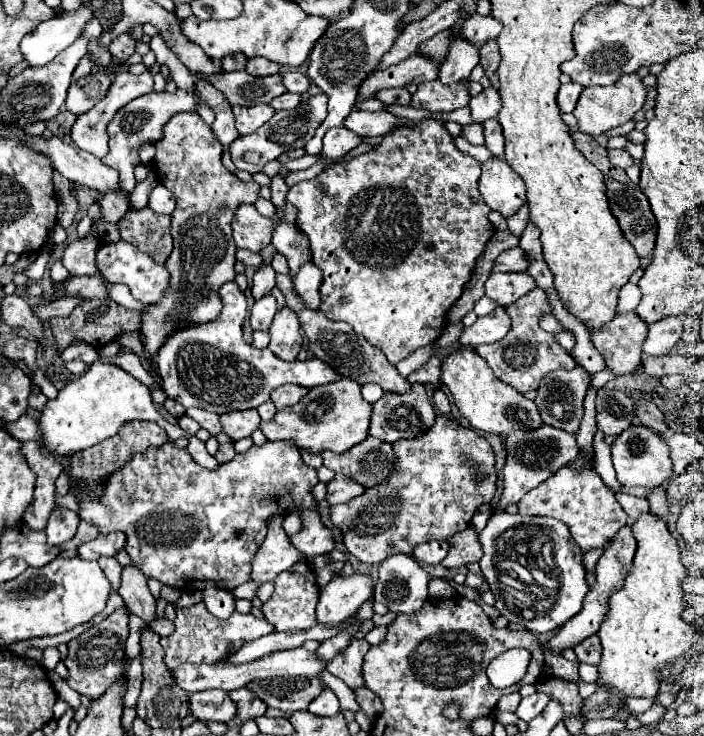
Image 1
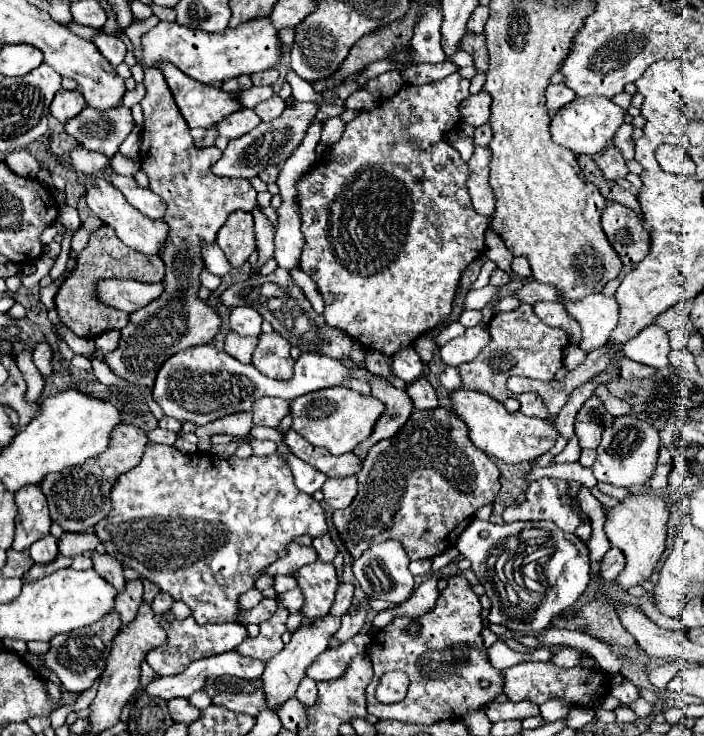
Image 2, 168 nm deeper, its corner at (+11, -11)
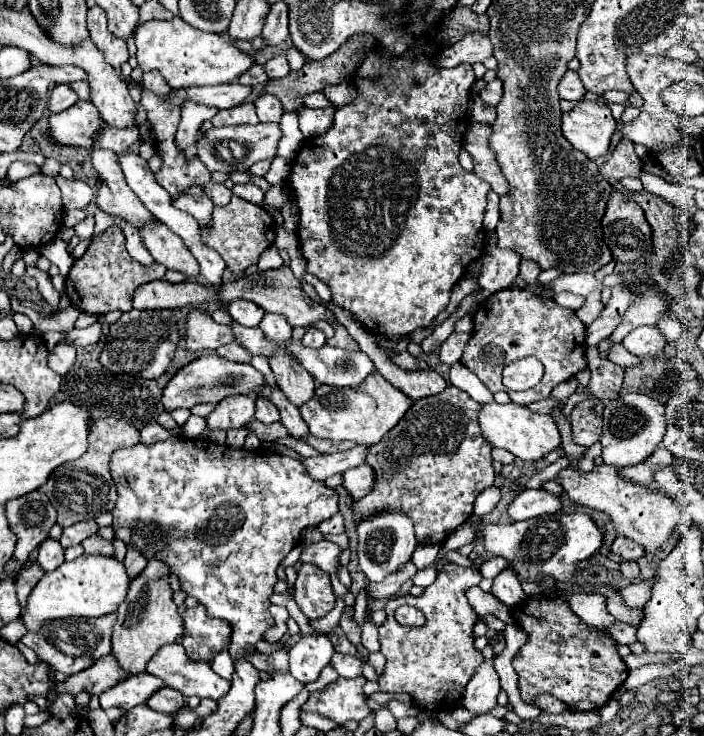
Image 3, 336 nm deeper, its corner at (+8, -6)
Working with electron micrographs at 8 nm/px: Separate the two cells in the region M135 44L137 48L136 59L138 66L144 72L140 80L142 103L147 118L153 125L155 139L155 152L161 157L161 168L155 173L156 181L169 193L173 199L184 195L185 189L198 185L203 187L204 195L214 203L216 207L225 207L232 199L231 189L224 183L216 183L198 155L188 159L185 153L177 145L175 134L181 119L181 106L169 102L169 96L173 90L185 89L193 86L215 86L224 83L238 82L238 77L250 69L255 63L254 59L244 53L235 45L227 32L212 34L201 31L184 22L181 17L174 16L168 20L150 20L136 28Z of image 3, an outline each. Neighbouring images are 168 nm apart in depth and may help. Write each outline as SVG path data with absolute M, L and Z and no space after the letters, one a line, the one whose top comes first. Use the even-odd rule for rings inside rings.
M174 16L168 20L150 20L136 28L136 59L143 72L157 70L173 90L193 86L215 86L238 82L238 77L250 69L254 59L235 45L227 32L212 34L201 31Z
M151 70L143 73L143 76L139 82L142 85L142 94L140 103L142 103L145 111L147 111L147 118L151 125L153 125L153 135L155 139L153 145L155 145L155 152L161 157L161 168L158 173L155 173L156 181L169 193L169 196L173 199L178 199L181 195L184 195L185 189L198 185L203 187L205 191L204 195L207 195L209 199L214 203L216 207L225 207L232 199L231 189L228 189L224 183L216 183L211 177L212 171L209 171L203 162L199 160L198 155L188 159L185 157L185 153L177 145L175 141L175 134L181 119L181 106L176 103L169 102L169 96L172 94L172 87L168 86L167 82L164 82L163 75L157 70Z

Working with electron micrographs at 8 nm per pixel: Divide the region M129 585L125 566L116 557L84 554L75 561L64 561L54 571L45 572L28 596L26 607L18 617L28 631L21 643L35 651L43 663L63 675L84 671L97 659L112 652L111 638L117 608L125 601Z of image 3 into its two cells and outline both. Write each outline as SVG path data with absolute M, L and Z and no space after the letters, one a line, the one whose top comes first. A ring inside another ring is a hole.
M84 554L75 561L64 561L54 571L45 572L18 618L28 632L38 632L45 623L56 619L101 617L117 612L126 599L129 585L125 566L116 557Z
M116 612L96 618L56 619L45 623L38 632L27 632L20 641L55 671L66 676L76 675L112 652L111 638L115 623Z

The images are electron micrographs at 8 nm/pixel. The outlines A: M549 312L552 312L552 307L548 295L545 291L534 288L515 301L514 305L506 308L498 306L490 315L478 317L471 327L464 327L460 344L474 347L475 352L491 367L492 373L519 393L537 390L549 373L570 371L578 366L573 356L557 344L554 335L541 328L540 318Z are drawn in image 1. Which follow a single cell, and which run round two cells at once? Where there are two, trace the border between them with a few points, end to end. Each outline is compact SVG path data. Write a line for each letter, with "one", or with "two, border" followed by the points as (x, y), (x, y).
A: two, border (506, 308), (509, 327), (505, 334), (499, 340), (479, 344), (475, 348)

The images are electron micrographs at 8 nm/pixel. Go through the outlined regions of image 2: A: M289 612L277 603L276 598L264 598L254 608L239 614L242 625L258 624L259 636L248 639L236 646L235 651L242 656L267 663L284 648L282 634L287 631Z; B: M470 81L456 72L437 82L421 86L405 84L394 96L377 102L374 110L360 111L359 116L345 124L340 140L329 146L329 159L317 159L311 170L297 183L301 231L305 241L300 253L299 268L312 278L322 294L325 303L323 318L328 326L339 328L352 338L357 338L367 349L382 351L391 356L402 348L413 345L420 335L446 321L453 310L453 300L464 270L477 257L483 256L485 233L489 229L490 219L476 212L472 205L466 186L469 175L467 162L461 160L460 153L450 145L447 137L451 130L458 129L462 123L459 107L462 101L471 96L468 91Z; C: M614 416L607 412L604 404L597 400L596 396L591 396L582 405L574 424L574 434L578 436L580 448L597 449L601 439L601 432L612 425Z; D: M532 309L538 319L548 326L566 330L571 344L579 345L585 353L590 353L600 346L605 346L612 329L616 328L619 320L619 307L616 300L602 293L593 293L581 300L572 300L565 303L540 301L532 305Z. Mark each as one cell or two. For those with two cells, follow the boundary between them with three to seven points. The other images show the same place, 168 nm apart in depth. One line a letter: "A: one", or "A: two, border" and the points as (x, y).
A: two, border (277, 603), (275, 612), (259, 625)
B: one
C: one
D: two, border (564, 303), (564, 310), (579, 325), (579, 344)

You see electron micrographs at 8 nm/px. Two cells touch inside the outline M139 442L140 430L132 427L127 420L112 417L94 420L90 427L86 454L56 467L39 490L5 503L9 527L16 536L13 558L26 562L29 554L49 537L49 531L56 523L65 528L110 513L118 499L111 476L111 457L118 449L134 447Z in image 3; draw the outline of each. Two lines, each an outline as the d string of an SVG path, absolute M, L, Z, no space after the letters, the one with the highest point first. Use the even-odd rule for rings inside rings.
M112 417L94 420L90 427L86 454L83 454L79 459L75 459L75 461L56 467L45 484L39 487L39 491L47 495L56 510L56 523L65 528L70 527L73 523L94 520L98 515L110 513L118 499L115 482L113 482L111 476L111 457L118 449L134 447L139 442L140 430L137 427L132 427L131 423L127 423L127 420Z
M39 490L11 499L4 507L9 527L16 536L13 558L26 562L29 554L49 537L50 529L56 524L56 510Z

